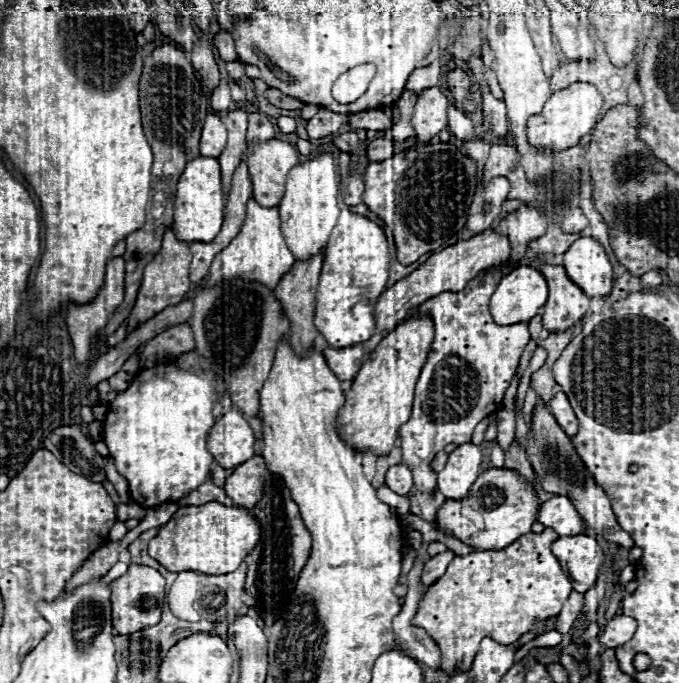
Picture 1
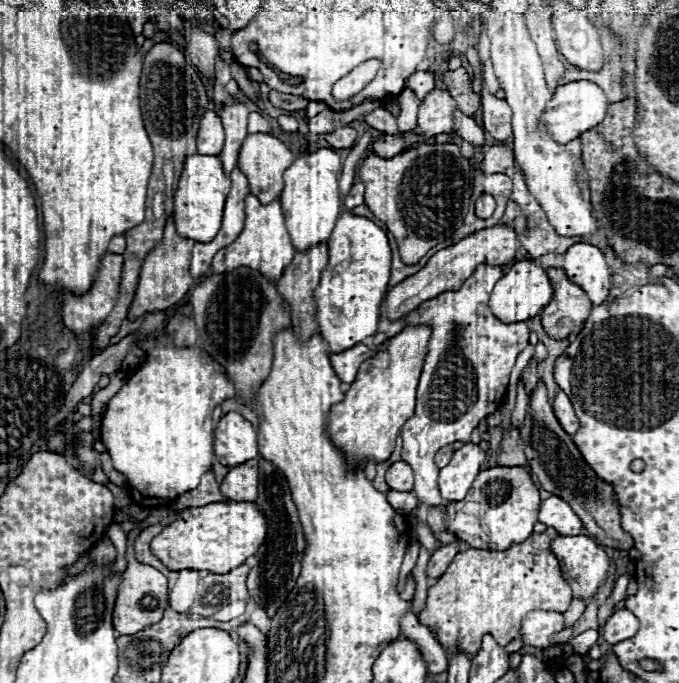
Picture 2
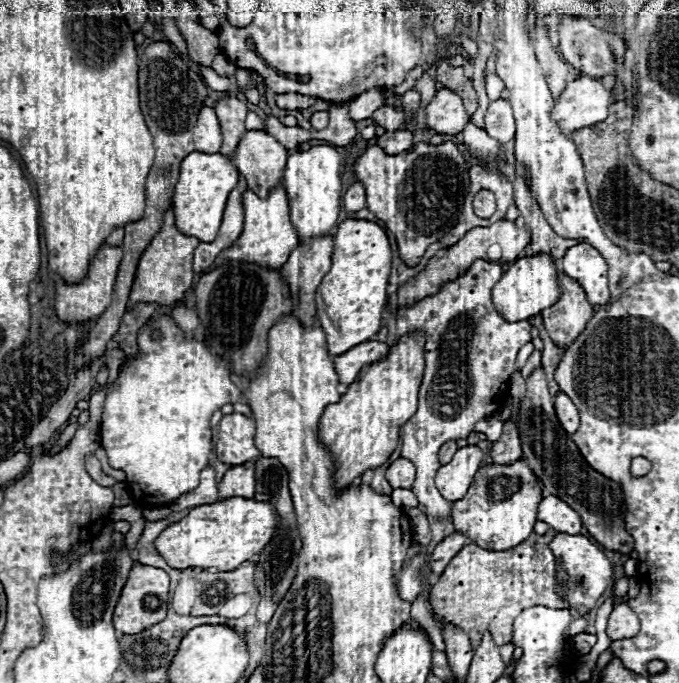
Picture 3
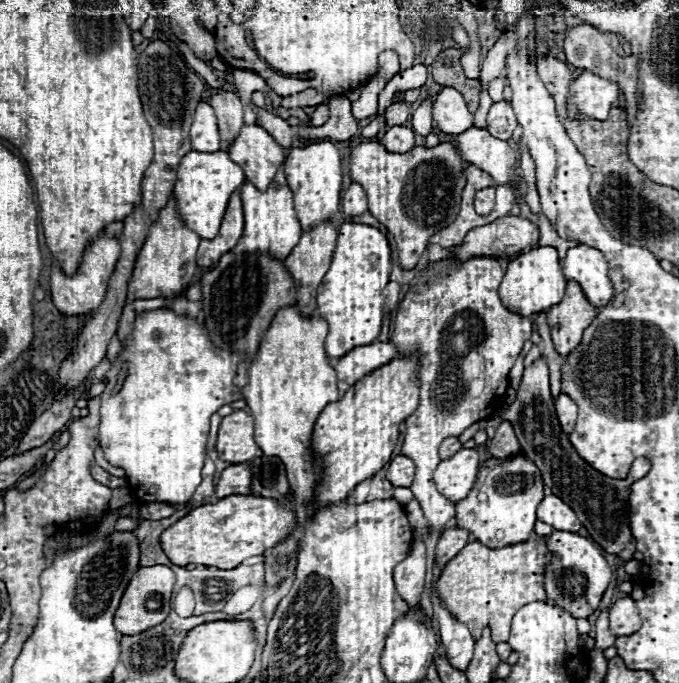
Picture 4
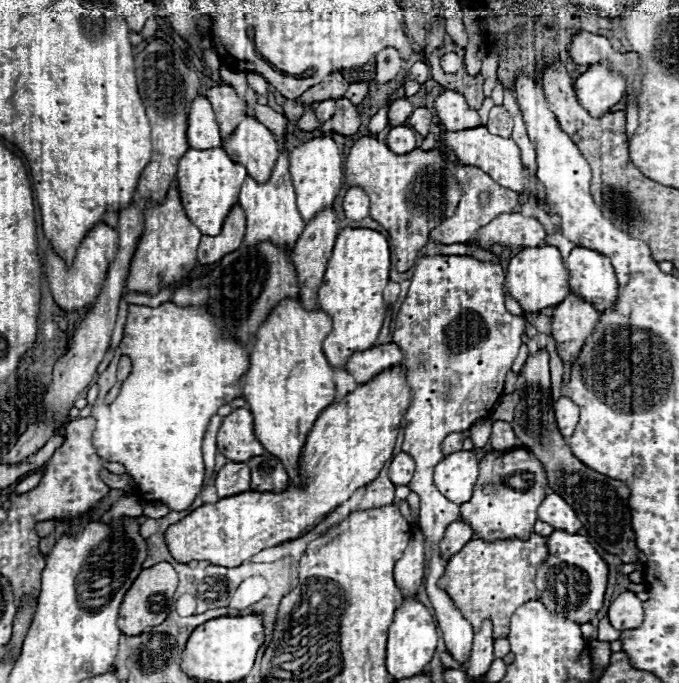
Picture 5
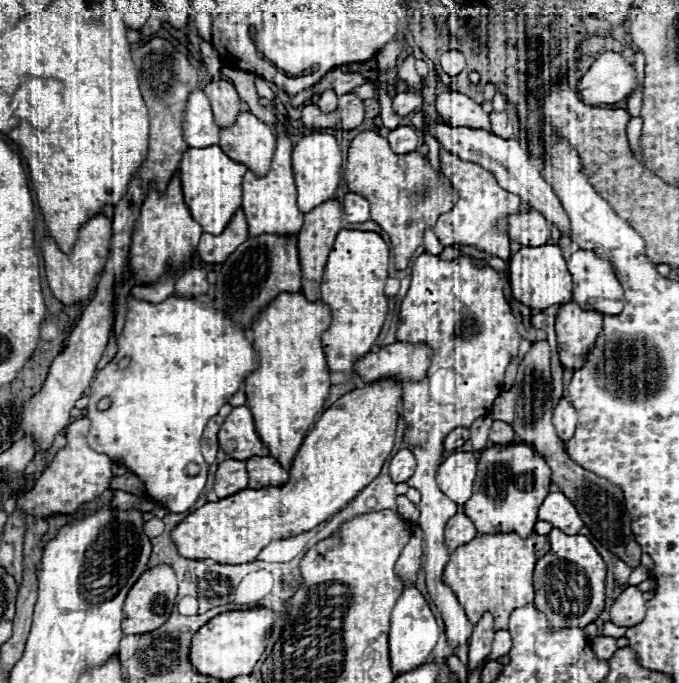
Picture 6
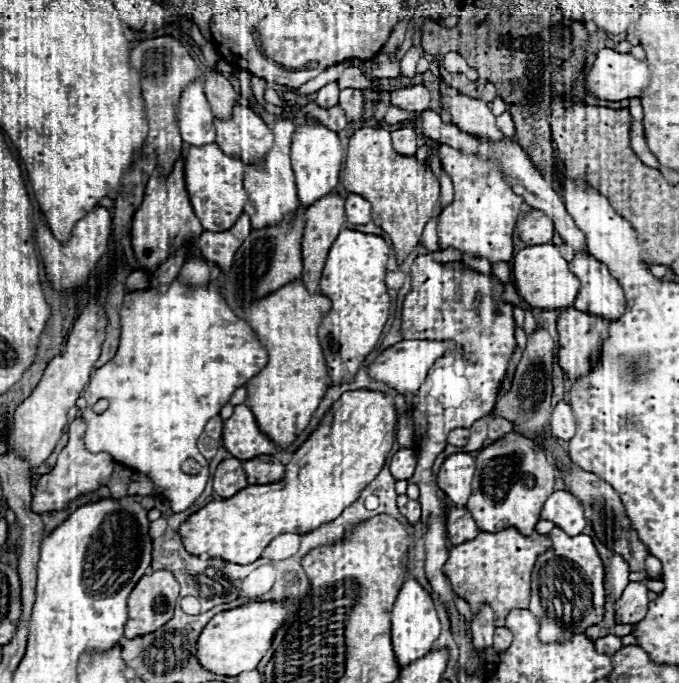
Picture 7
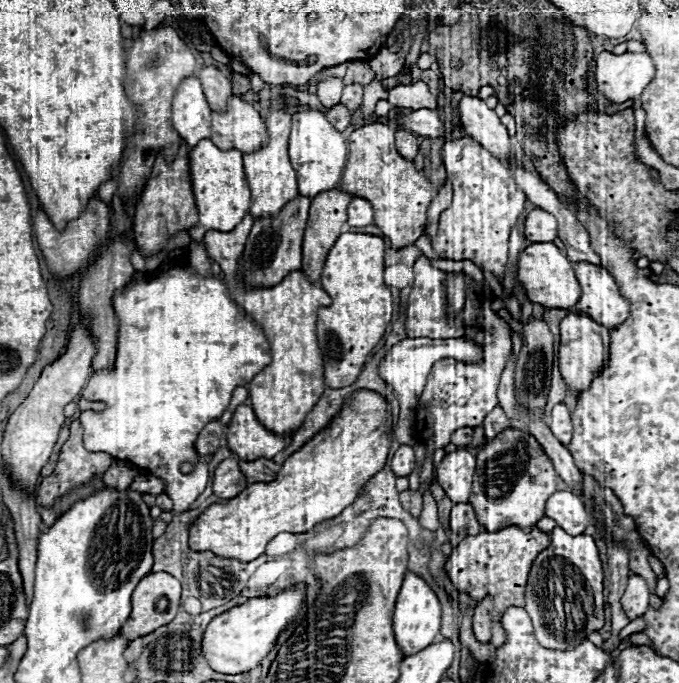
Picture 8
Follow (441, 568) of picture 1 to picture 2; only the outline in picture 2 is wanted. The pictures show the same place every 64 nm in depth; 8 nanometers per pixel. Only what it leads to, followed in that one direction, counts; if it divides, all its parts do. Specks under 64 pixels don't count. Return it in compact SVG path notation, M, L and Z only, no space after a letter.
M456 538L454 542L436 548L434 554L432 554L432 558L430 558L430 562L428 562L428 568L426 568L428 578L438 578L438 576L442 576L442 572L450 566L450 560L454 560L454 556L462 550L462 544L464 544L464 542Z

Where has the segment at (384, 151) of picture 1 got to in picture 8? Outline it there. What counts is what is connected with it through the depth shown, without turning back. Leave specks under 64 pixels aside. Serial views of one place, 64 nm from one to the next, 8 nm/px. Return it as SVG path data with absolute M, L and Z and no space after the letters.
M398 130L396 132L396 148L398 152L406 158L406 160L414 160L418 154L418 140L416 134L408 132L408 130Z

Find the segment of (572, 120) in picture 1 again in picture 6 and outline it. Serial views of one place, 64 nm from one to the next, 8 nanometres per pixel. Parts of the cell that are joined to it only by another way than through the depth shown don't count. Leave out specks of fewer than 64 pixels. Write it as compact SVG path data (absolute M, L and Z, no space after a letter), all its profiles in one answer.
M606 50L598 54L590 70L580 78L578 92L584 104L616 104L628 98L638 86L634 64L626 62L620 52Z

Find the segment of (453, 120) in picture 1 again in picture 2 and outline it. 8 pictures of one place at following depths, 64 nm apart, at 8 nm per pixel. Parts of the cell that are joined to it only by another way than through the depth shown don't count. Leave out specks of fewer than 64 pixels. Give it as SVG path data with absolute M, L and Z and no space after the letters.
M460 114L458 122L456 122L456 134L462 140L470 142L472 146L486 146L488 144L486 136L484 136L484 130L474 122L474 118L464 116L464 114Z

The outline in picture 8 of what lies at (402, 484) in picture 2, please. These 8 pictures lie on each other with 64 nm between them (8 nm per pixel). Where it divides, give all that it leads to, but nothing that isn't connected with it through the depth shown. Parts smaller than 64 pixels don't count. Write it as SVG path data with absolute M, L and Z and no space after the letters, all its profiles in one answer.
M402 444L396 450L390 466L392 466L392 470L394 470L396 476L408 476L412 472L412 468L414 468L414 448Z

